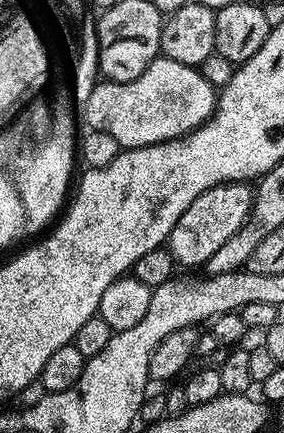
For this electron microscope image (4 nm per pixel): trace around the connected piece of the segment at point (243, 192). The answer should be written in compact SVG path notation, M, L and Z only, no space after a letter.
M226 184L200 194L179 216L175 228L171 228L167 239L167 249L174 263L181 266L204 267L205 263L231 240L233 235L245 225L255 194L248 185Z

